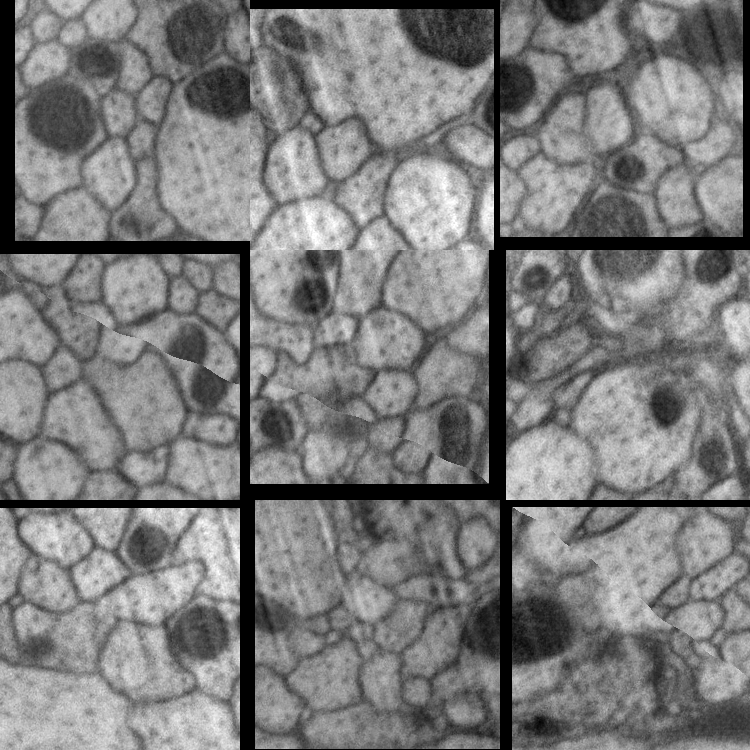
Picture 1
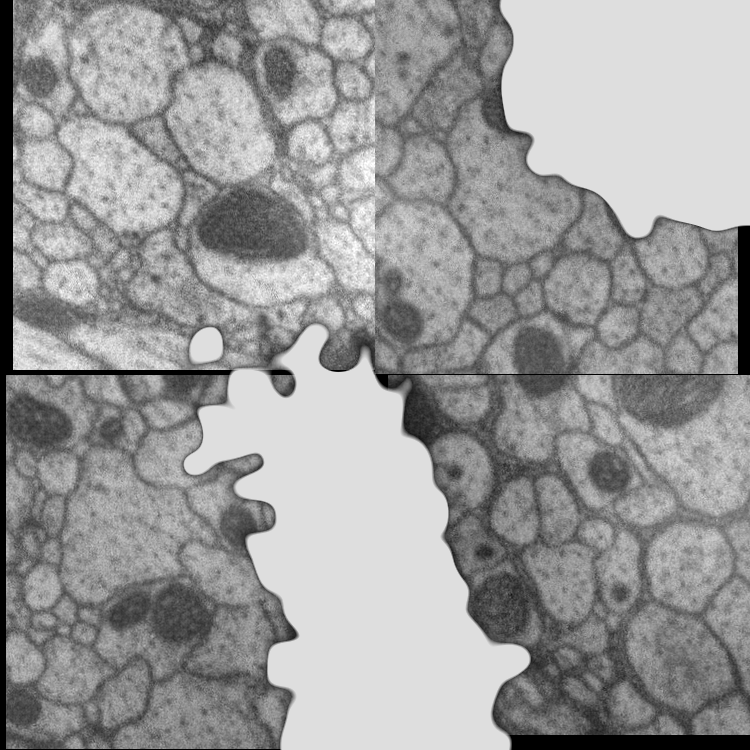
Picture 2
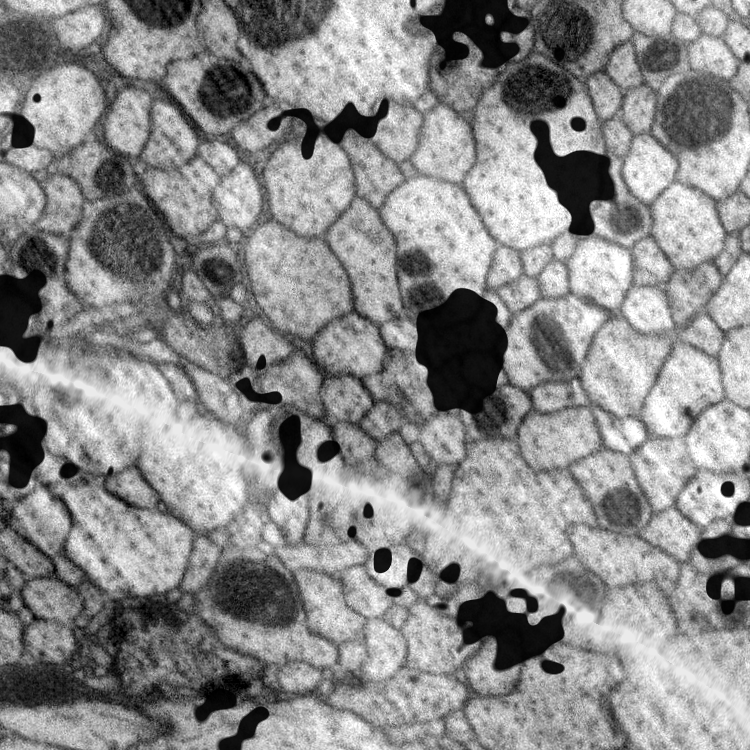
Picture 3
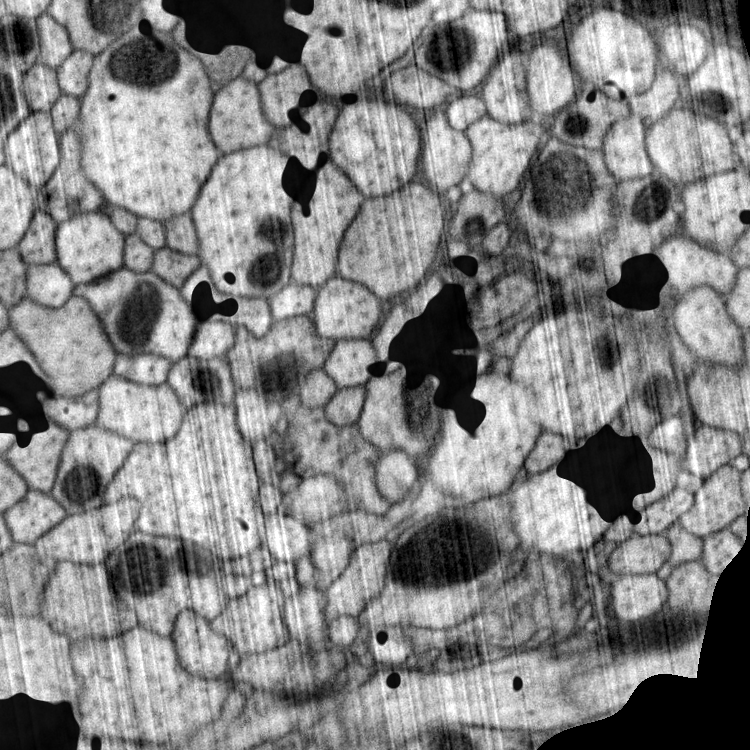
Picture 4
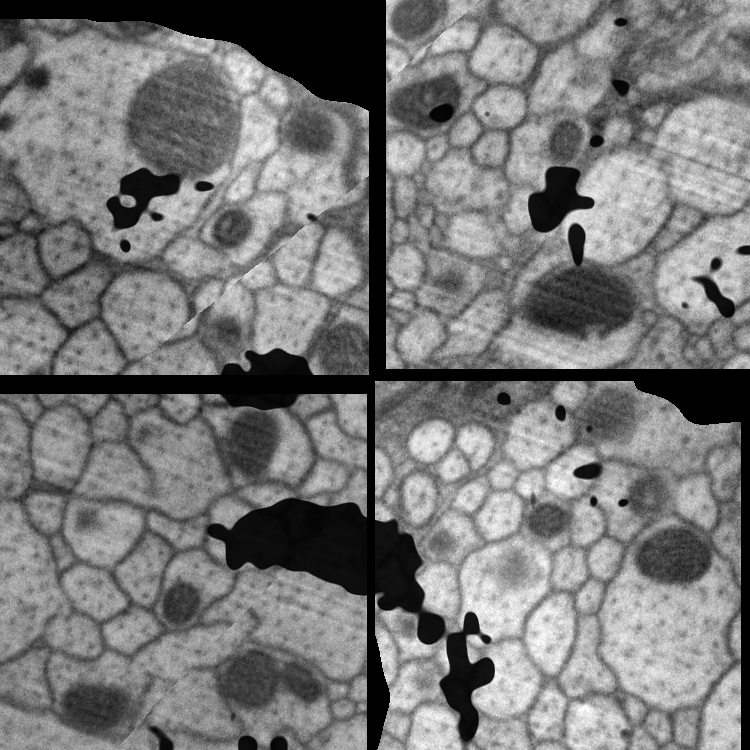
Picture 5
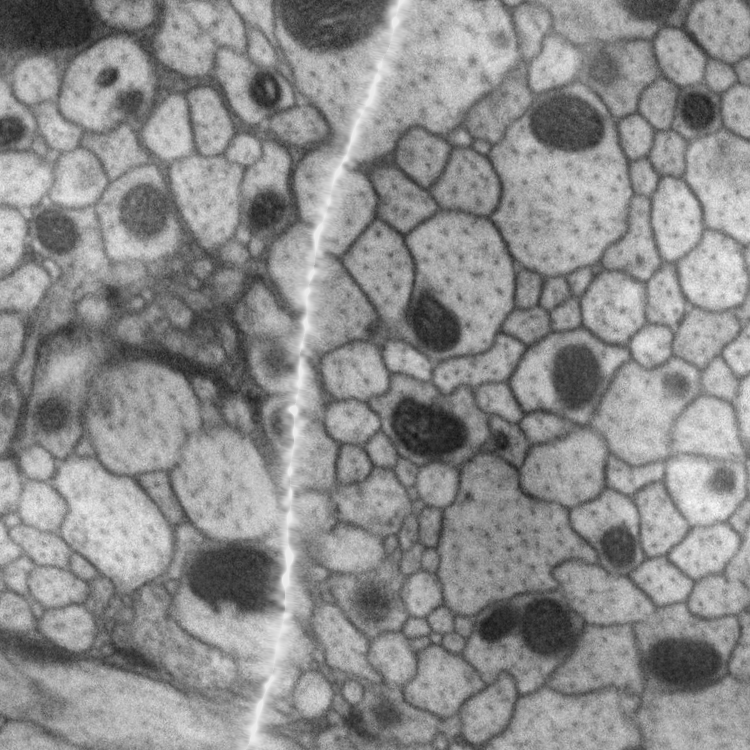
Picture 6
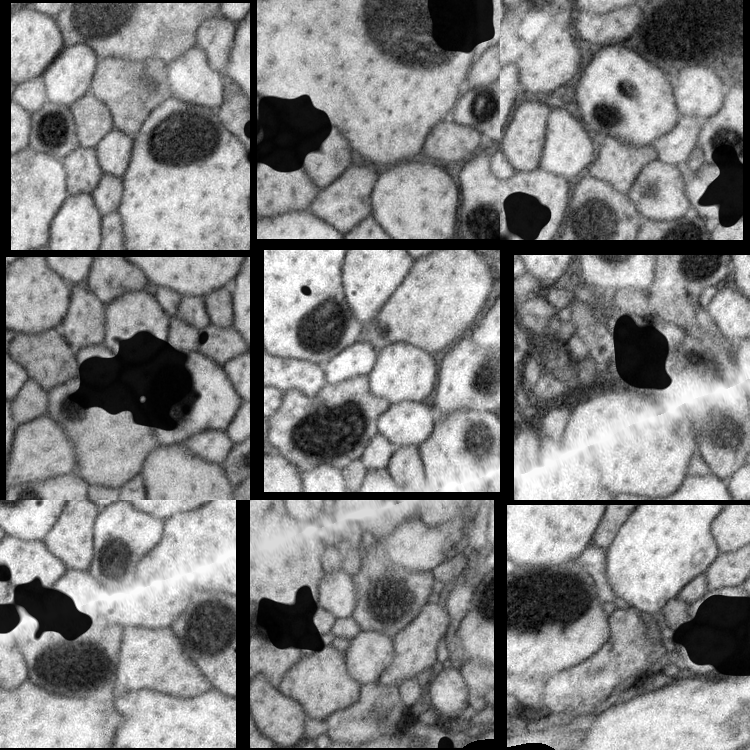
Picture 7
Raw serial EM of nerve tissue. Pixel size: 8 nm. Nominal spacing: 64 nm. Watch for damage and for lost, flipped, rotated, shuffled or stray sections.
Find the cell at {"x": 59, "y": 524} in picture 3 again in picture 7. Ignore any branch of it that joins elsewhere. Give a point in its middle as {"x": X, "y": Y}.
{"x": 738, "y": 524}

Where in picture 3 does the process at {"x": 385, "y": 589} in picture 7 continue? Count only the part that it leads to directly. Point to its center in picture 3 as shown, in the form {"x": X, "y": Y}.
{"x": 365, "y": 597}

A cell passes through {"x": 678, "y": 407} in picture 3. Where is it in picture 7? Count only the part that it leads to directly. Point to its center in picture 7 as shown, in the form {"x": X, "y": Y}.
{"x": 40, "y": 451}

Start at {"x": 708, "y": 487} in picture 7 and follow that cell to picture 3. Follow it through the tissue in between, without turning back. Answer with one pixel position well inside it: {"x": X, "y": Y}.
{"x": 132, "y": 552}

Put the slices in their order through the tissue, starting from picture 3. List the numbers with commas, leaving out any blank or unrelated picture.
3, 1, 4, 2, 5, 6, 7

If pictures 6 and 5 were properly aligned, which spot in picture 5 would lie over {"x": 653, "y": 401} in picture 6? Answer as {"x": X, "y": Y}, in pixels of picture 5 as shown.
{"x": 169, "y": 453}

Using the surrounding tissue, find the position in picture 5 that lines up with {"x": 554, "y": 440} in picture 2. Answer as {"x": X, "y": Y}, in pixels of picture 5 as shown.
{"x": 291, "y": 201}

